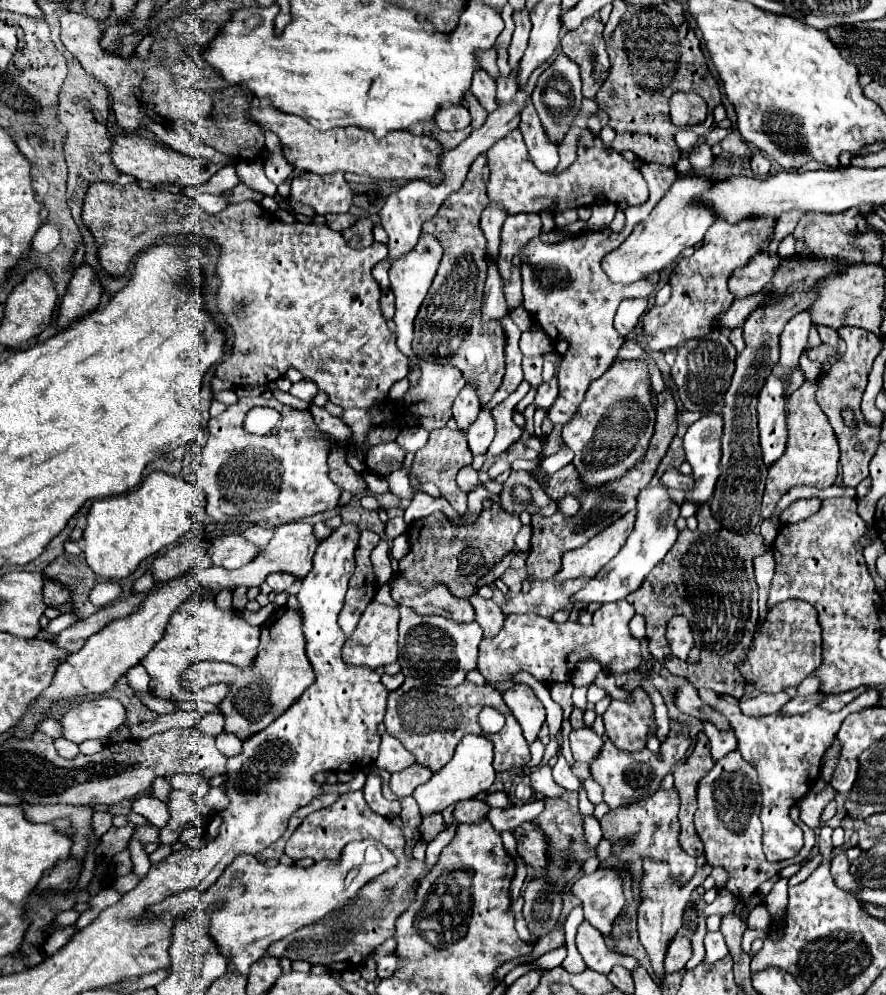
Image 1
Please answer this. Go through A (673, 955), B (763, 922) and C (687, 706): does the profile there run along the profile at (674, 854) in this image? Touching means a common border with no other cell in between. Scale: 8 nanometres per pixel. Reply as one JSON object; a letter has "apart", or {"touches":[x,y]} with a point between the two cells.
{"A":"apart","B":"apart","C":"apart"}

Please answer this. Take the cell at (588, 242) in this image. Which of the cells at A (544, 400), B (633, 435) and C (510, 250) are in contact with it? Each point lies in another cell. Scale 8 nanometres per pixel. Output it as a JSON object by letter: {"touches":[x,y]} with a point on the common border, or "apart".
{"A":{"touches":[558,385]},"B":{"touches":[596,379]},"C":{"touches":[520,254]}}

